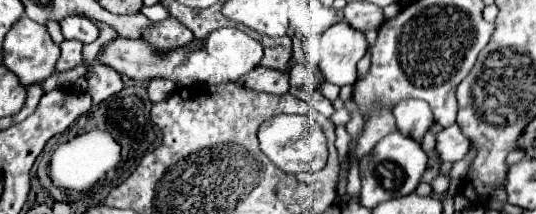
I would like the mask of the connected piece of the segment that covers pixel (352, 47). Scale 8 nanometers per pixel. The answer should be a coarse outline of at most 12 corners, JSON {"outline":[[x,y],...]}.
{"outline":[[345,22],[321,36],[319,70],[335,86],[355,84],[367,40]]}

